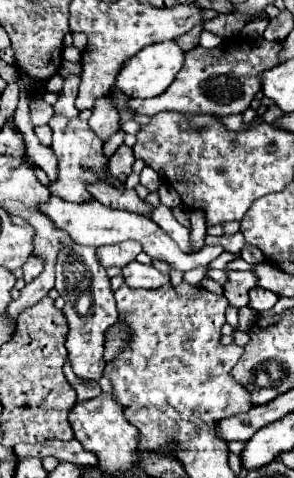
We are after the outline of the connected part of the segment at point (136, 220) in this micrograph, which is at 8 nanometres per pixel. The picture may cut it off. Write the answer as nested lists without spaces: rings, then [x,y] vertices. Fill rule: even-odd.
[[[50,197],[48,203],[44,203],[40,207],[42,213],[46,213],[54,225],[62,231],[66,231],[76,243],[82,245],[92,245],[92,247],[102,247],[102,245],[112,245],[112,243],[120,243],[126,239],[134,239],[142,245],[142,251],[146,255],[150,255],[150,259],[158,259],[168,263],[170,269],[176,271],[190,271],[190,269],[198,269],[198,267],[206,267],[212,259],[216,259],[224,249],[220,245],[206,245],[196,253],[184,253],[176,247],[176,243],[166,235],[166,231],[162,231],[162,227],[158,227],[152,219],[138,215],[138,213],[130,213],[130,211],[122,211],[122,209],[112,209],[106,207],[98,201],[94,203],[68,203],[60,197]]]

